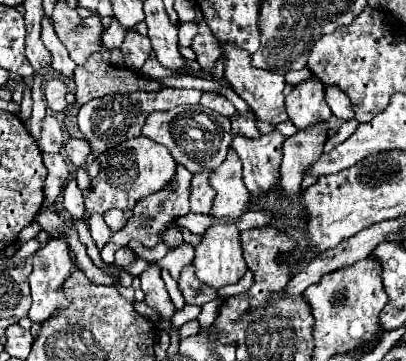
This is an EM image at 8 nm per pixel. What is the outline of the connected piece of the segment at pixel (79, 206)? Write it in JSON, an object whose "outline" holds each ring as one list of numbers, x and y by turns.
{"outline":[[69,179,67,185,63,187,63,207,73,217,83,217,85,215,83,191,77,187,77,181,75,179]]}

